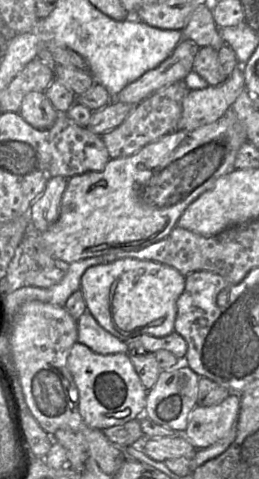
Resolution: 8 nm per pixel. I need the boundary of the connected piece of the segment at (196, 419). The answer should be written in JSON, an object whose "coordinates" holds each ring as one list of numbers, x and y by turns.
{"coordinates":[[231,393,217,405,195,406,184,431,186,439,196,449,207,448,221,440,235,426,240,405,240,394]]}

